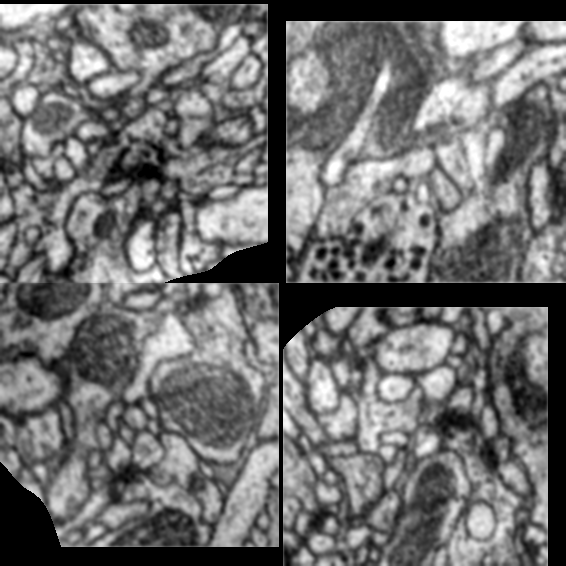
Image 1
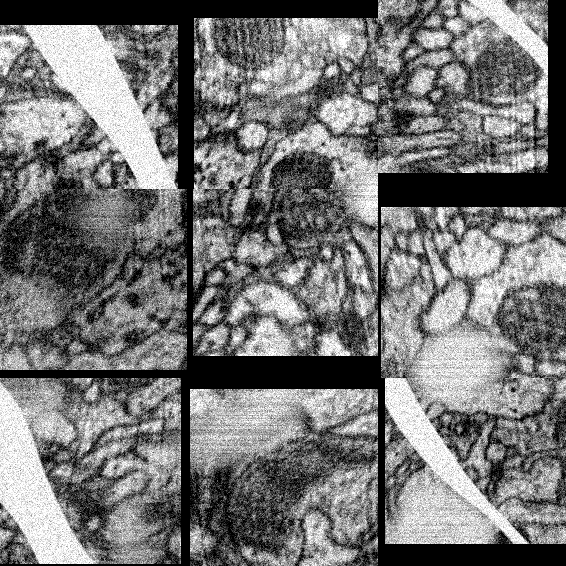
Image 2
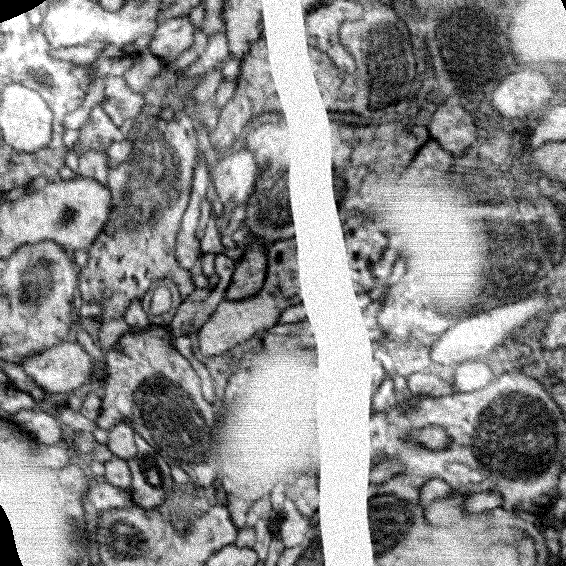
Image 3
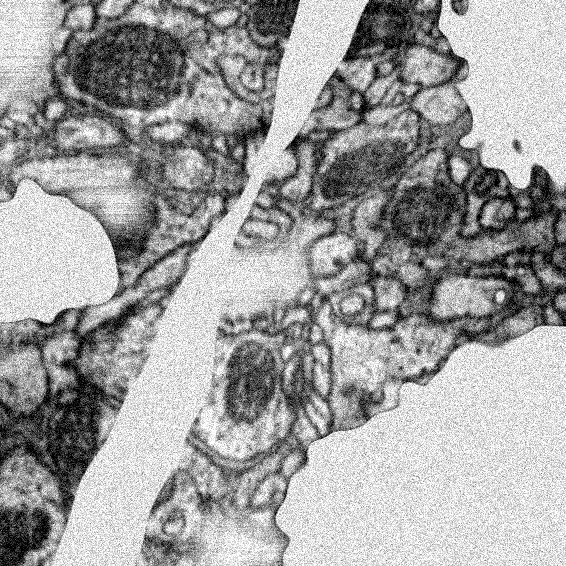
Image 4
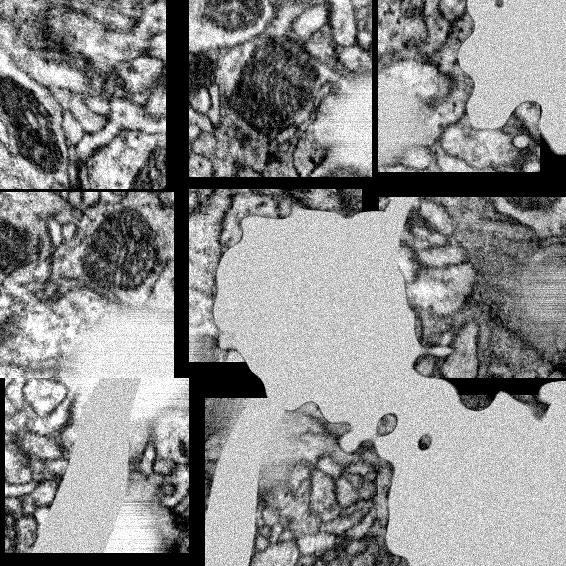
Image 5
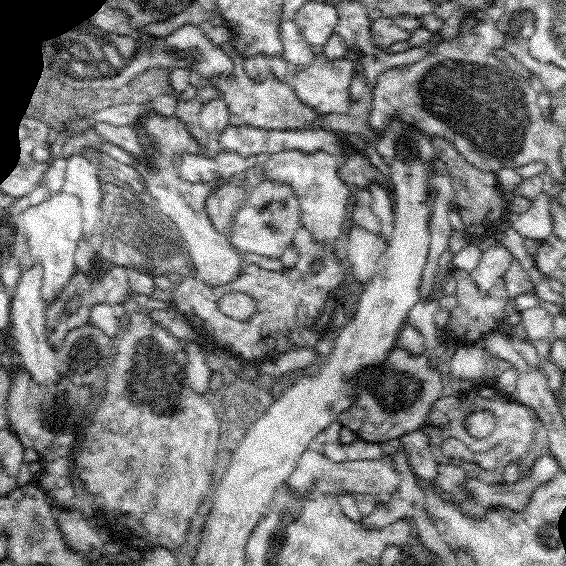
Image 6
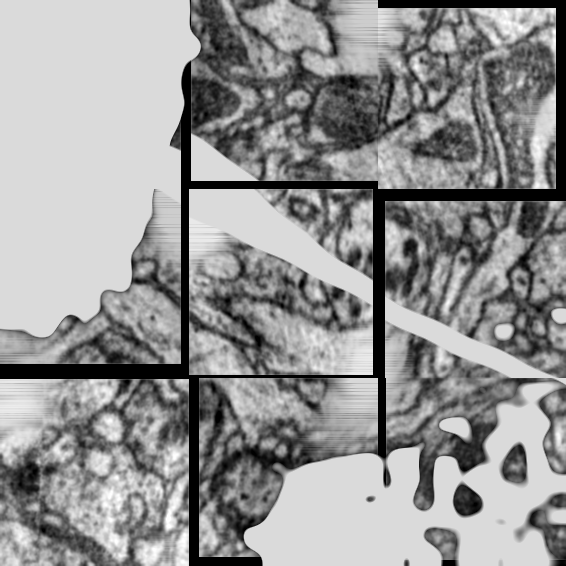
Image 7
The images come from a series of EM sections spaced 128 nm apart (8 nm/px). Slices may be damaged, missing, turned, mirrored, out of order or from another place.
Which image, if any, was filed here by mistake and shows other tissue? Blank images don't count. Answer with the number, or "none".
none

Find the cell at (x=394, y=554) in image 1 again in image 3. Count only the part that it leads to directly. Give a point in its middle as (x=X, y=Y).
(x=138, y=245)

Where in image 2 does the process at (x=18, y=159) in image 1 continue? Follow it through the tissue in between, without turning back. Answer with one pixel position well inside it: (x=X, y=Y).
(x=403, y=331)

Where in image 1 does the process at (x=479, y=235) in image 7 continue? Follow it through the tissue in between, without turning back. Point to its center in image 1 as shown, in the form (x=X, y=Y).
(x=147, y=449)

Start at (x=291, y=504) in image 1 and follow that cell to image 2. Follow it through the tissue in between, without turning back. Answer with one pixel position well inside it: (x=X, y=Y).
(x=476, y=458)

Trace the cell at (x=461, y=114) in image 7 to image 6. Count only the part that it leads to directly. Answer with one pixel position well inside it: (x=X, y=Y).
(x=218, y=265)

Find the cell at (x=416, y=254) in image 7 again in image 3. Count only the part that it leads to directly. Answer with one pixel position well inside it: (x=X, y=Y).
(x=352, y=256)

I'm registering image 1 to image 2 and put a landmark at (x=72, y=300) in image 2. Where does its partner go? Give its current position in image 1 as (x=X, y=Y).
(x=433, y=225)

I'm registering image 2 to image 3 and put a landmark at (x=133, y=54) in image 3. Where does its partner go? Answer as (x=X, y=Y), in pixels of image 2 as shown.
(x=318, y=329)

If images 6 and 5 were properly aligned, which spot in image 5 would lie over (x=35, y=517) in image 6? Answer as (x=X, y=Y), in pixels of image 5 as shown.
(x=18, y=242)

